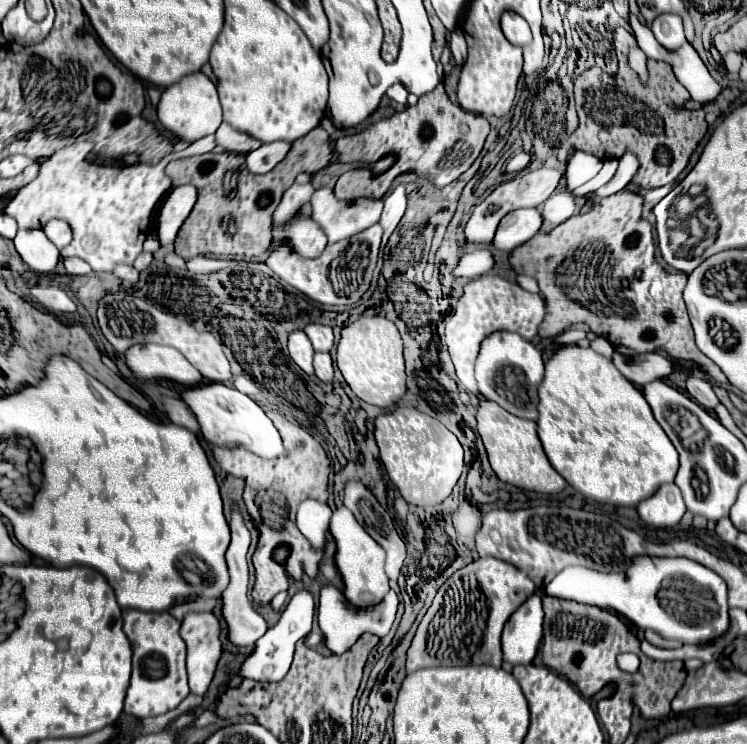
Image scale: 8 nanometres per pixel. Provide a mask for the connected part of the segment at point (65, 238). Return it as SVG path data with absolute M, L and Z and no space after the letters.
M50 219L44 225L44 233L58 249L64 249L72 241L72 229L62 219Z

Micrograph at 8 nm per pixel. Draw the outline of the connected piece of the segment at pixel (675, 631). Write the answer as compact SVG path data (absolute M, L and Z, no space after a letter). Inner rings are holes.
M638 555L622 573L566 567L546 585L546 593L576 603L596 605L600 609L612 609L640 629L652 629L666 639L678 639L682 643L708 643L724 635L730 627L724 579L712 569L686 557ZM676 577L684 577L688 583L676 585Z

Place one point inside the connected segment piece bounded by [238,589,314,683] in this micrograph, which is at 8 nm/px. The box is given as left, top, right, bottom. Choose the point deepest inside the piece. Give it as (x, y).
(270, 660)

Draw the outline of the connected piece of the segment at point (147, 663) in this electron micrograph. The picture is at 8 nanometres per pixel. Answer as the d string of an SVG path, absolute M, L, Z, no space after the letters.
M140 609L122 611L124 633L132 645L132 677L124 699L124 713L138 719L156 717L170 709L176 709L180 701L190 693L186 677L186 645L180 637L180 621L170 613L154 613Z

